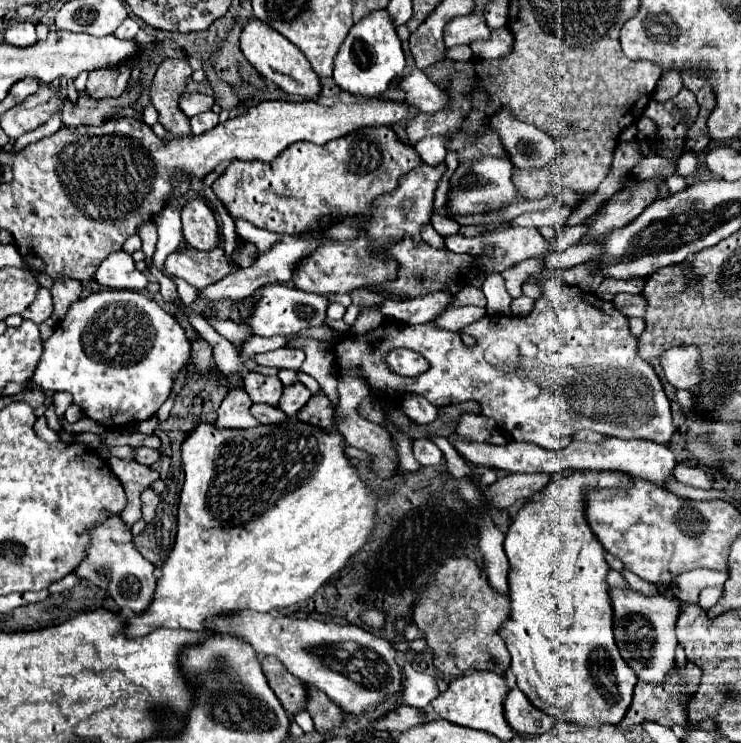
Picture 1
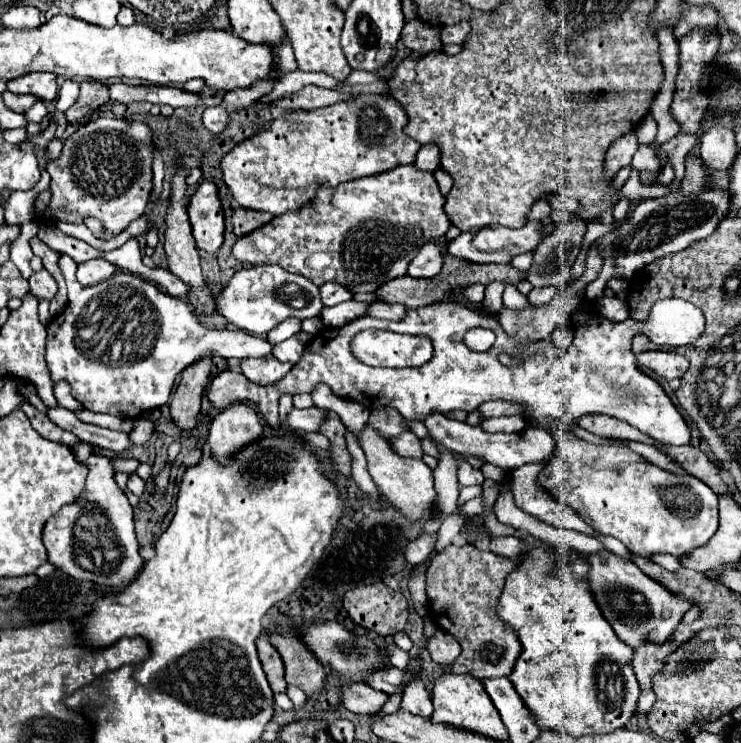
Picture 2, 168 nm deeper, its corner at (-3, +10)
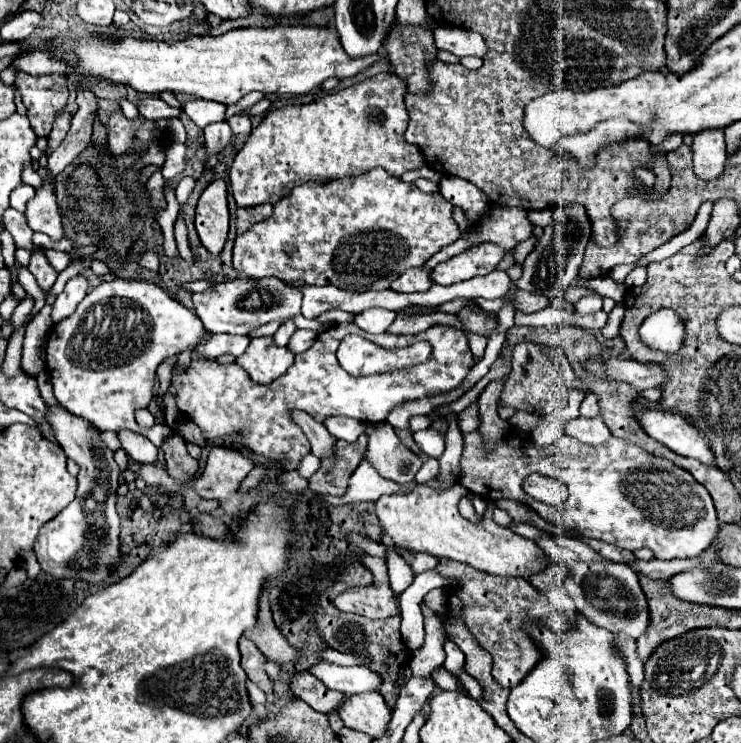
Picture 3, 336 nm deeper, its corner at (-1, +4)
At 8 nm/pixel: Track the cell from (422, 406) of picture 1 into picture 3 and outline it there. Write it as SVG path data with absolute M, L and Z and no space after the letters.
M434 428L414 432L414 440L420 446L420 450L432 458L440 458L446 448L446 436Z

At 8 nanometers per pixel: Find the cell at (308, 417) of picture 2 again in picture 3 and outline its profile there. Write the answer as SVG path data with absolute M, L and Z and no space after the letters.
M330 416L328 420L324 420L324 426L334 438L342 438L348 442L354 442L366 430L364 422L358 422L354 418L342 418L342 416Z

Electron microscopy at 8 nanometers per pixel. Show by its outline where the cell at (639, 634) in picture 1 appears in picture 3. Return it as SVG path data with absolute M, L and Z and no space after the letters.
M542 536L536 544L544 550L544 554L552 562L560 562L568 568L564 586L572 596L576 610L584 614L592 624L606 628L614 634L620 632L628 634L634 640L638 640L648 630L650 624L648 602L640 588L638 574L630 566L606 560L582 540L568 538L568 536Z

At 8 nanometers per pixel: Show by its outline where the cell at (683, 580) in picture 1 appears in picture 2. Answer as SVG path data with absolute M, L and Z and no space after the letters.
M652 554L650 560L654 560L656 564L660 564L666 570L678 570L680 568L678 558L676 556L670 556L670 554Z

